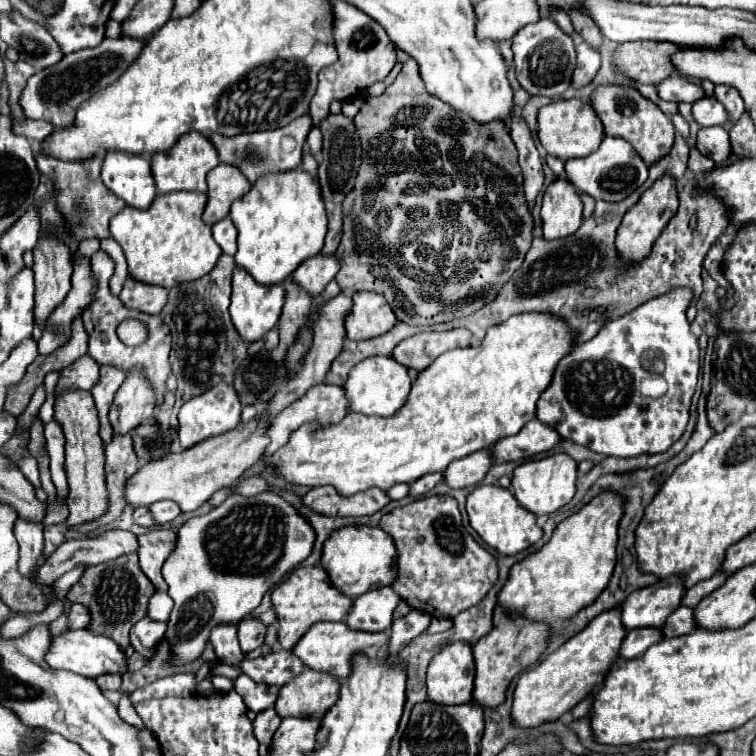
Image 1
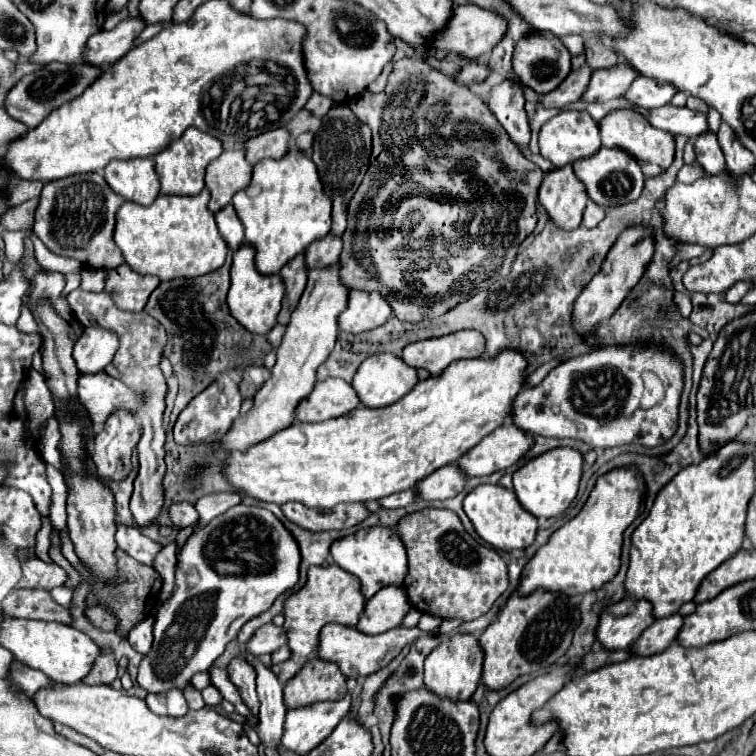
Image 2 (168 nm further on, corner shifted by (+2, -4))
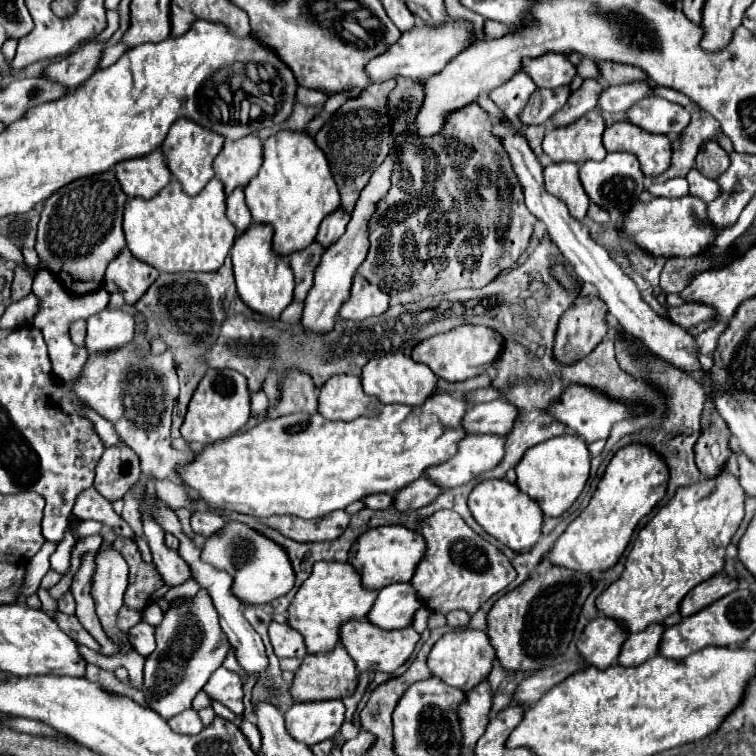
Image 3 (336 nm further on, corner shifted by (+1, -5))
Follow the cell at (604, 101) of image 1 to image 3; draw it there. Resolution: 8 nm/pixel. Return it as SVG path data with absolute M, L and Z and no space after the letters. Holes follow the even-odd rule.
M627 120L607 126L603 132L603 144L607 152L633 152L639 158L645 176L659 176L671 164L673 150L669 138L641 132L641 128Z

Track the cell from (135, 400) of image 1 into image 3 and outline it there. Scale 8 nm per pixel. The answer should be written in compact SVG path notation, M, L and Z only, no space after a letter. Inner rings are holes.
M127 444L113 446L105 450L105 456L101 456L101 464L97 464L95 488L103 498L115 502L121 500L125 492L129 492L139 476L139 460L137 456L133 456L133 450L129 450Z

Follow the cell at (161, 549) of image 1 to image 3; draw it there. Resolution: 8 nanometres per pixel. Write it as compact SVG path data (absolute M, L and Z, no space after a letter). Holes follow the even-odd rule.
M93 486L77 494L77 500L73 506L73 516L79 520L103 522L107 528L115 528L115 532L119 536L135 538L129 524L125 524L125 520L119 514L115 514L111 504Z

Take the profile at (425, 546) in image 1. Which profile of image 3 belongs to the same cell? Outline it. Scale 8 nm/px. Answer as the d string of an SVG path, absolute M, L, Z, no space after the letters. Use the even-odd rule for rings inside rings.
M435 512L431 518L421 522L419 532L427 542L427 554L417 566L411 584L419 592L421 600L435 612L447 614L463 608L473 614L487 598L507 588L517 576L505 554L495 544L473 532L457 512Z

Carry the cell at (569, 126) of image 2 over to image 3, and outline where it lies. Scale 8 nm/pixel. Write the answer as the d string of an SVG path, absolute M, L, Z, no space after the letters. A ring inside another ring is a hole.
M595 108L565 128L555 128L545 134L543 152L553 162L577 162L583 164L587 160L603 160L607 150L601 142L601 134L605 130L605 120L601 112Z

